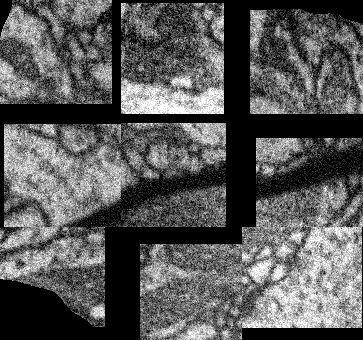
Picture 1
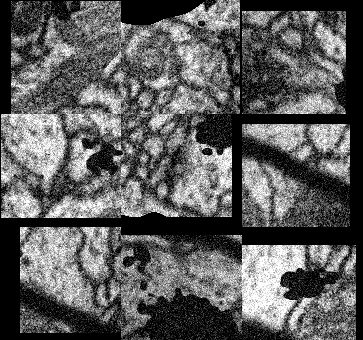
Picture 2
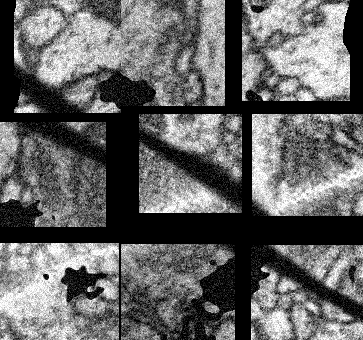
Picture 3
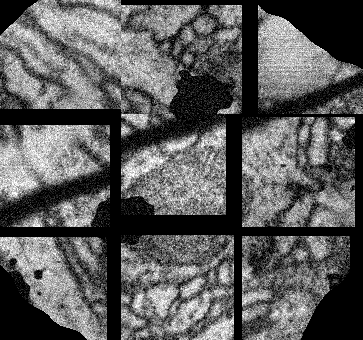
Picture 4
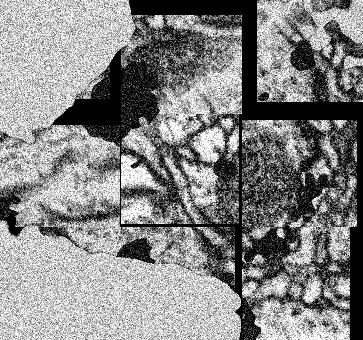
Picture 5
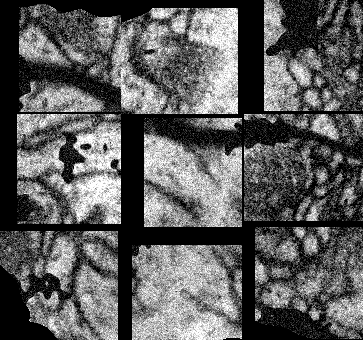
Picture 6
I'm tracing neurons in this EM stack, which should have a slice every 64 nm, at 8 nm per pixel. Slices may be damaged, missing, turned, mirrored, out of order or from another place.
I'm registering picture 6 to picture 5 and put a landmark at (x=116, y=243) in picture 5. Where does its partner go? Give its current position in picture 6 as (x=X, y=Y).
(x=104, y=215)

